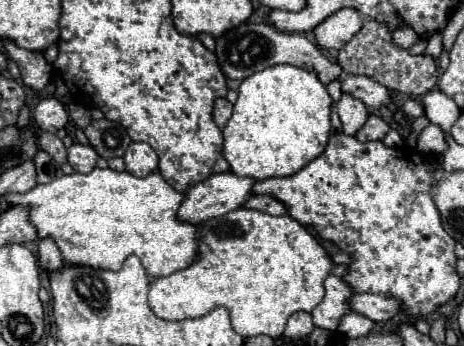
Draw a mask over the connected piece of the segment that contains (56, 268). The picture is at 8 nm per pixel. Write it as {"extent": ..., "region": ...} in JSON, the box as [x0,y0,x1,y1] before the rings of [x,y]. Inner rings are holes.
{"extent":[38,238,64,274],"region":[[[44,238],[40,240],[40,246],[38,246],[38,262],[42,266],[44,272],[52,274],[52,272],[60,272],[64,268],[64,260],[58,252],[58,246],[54,244],[54,240],[50,238]]]}

